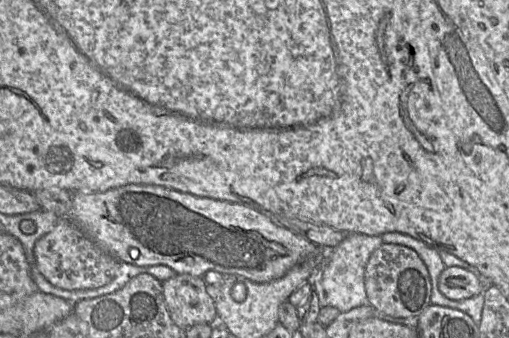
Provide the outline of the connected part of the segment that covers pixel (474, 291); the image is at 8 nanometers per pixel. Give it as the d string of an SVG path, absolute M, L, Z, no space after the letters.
M458 266L446 267L438 286L442 294L452 300L468 299L484 291L483 284L472 272Z

